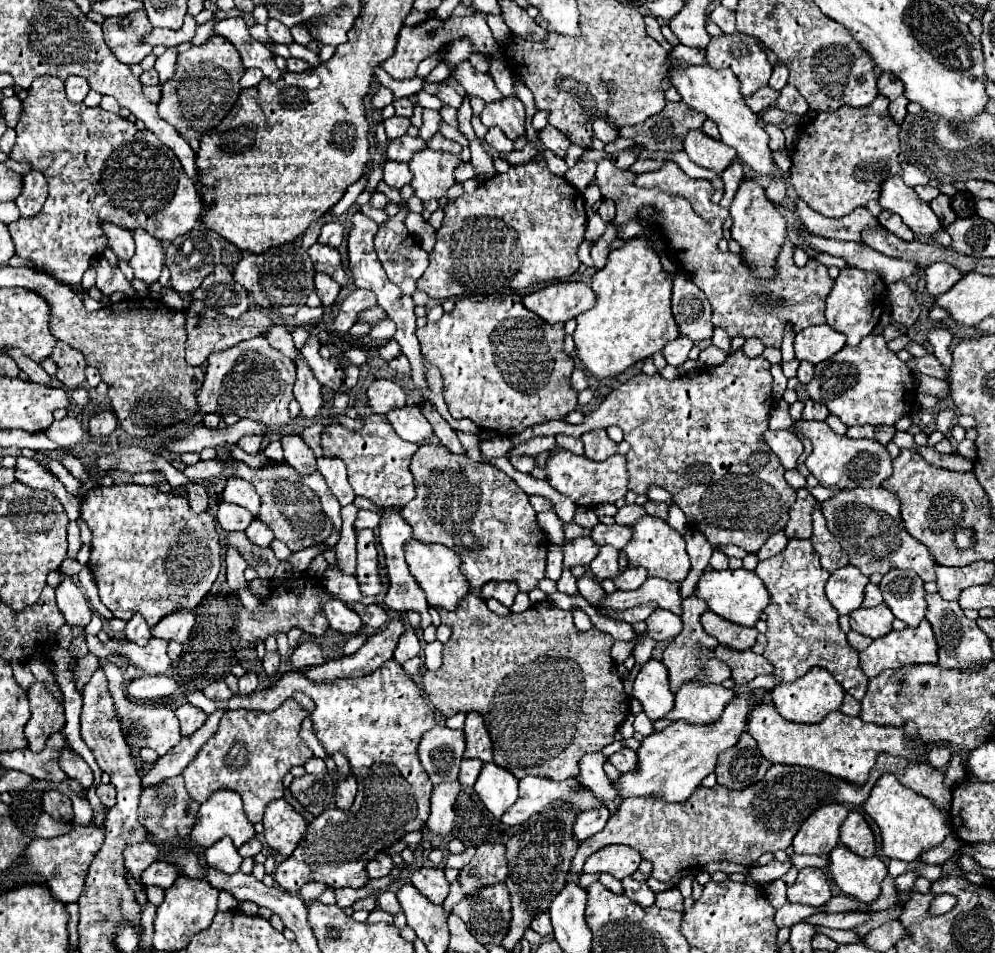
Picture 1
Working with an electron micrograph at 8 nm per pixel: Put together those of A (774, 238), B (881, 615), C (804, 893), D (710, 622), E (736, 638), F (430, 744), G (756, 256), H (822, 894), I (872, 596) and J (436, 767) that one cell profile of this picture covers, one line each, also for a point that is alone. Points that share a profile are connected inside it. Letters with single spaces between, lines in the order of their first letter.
A G
B
C H
D E
F J
I

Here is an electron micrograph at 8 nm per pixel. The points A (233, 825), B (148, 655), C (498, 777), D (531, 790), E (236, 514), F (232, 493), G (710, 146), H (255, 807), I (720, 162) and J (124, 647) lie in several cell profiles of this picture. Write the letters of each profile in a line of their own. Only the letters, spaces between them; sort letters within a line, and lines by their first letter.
A
B J
C
D
E
F
G I
H

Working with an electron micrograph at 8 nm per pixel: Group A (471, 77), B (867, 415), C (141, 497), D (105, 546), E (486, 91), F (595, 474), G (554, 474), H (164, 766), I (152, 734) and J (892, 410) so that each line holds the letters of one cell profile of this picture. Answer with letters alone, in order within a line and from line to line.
A E
B J
C D
F G
H
I

